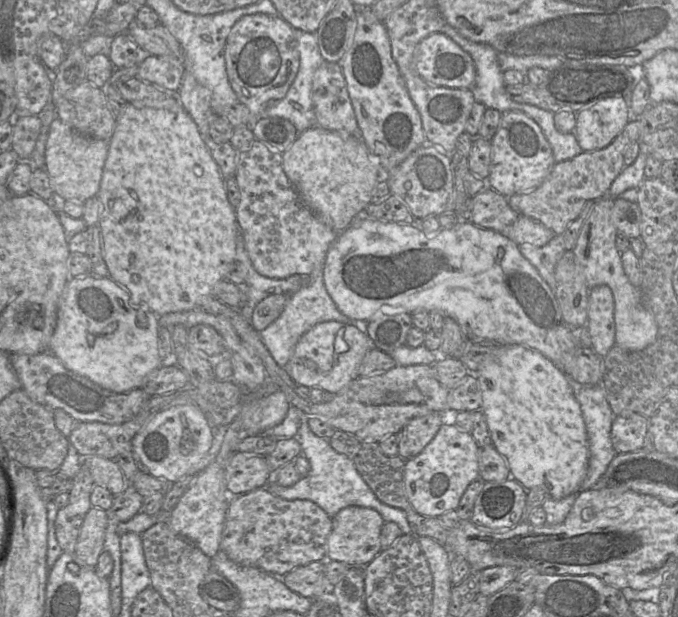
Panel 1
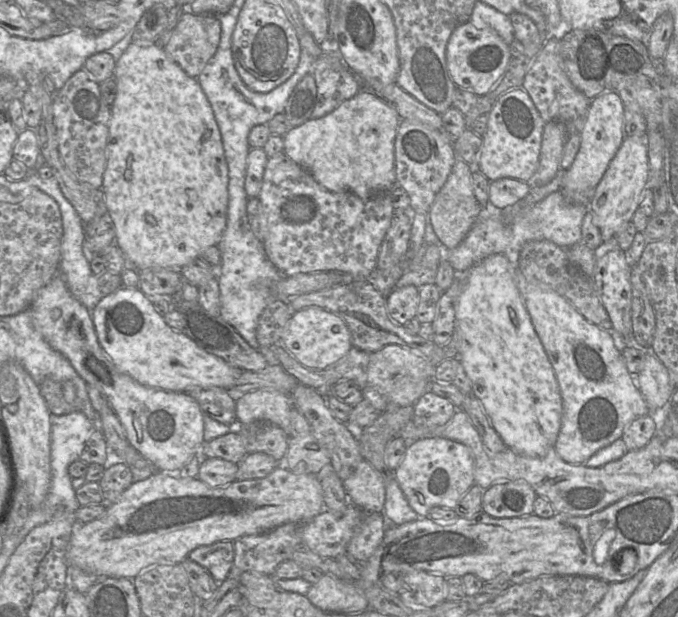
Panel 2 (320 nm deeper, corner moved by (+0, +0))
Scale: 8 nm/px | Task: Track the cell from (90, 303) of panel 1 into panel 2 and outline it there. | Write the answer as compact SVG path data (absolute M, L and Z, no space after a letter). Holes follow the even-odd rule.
M122 286L116 292L103 297L98 302L98 304L91 310L91 318L93 321L97 340L100 346L102 347L102 349L105 351L107 356L110 358L110 360L116 367L116 369L121 373L129 375L131 378L133 378L136 382L138 382L141 385L151 388L162 389L165 391L171 391L171 392L189 392L192 390L201 390L207 388L221 388L227 390L235 383L236 379L238 378L238 376L241 374L242 371L247 371L247 370L235 368L227 364L223 359L201 349L184 332L176 332L172 330L166 324L164 317L156 311L152 303L152 299L146 296L139 288L128 288Z

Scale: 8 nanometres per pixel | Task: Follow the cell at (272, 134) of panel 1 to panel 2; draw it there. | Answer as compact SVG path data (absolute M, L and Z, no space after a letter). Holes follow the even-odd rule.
M309 72L297 83L285 105L283 113L291 128L298 127L311 118L316 96L316 82Z

